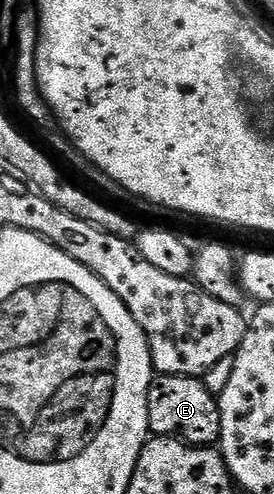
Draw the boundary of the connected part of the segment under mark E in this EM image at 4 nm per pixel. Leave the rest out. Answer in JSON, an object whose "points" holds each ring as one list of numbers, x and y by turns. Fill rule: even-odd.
{"points":[[156,375,148,390,148,430,153,436,180,439,192,447,212,447,220,441,220,404,195,375]]}

